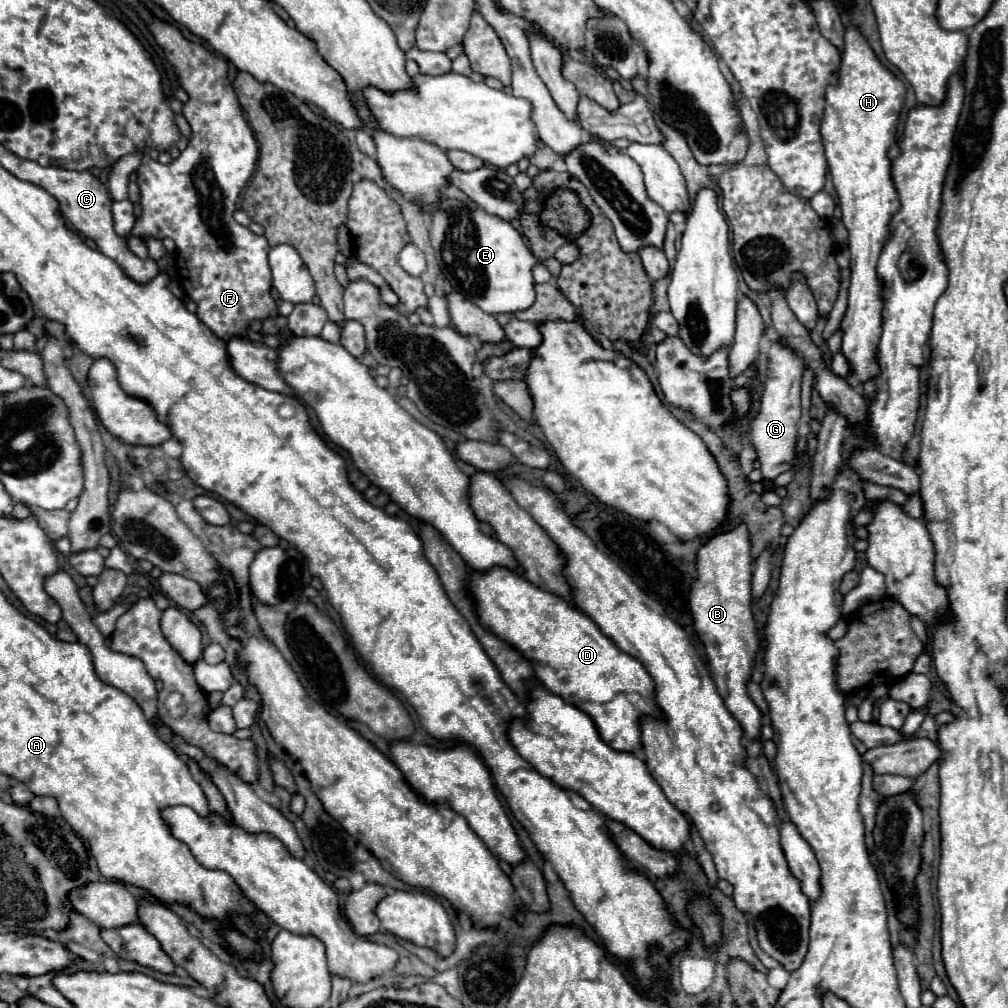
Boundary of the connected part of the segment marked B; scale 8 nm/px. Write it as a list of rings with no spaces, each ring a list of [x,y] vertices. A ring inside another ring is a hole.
[[[744,524],[734,532],[722,532],[712,536],[700,550],[696,558],[698,580],[694,580],[690,590],[690,608],[694,616],[694,628],[706,646],[710,660],[710,672],[714,676],[718,694],[722,696],[726,708],[742,724],[748,738],[760,736],[760,712],[750,700],[746,682],[750,680],[752,662],[758,652],[758,636],[752,618],[752,558],[750,558],[750,538]]]

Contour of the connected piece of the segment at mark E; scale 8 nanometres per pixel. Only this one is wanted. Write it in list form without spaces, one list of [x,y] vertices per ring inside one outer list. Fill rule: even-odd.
[[[442,198],[440,200],[440,210],[432,218],[430,226],[430,240],[436,252],[438,266],[446,280],[452,284],[456,292],[462,292],[472,304],[476,304],[480,310],[488,314],[516,314],[526,308],[530,308],[536,300],[534,292],[534,278],[532,278],[532,268],[542,262],[532,256],[528,246],[522,240],[522,234],[510,224],[504,222],[496,216],[486,214],[478,204],[472,200],[460,202],[452,198]]]

